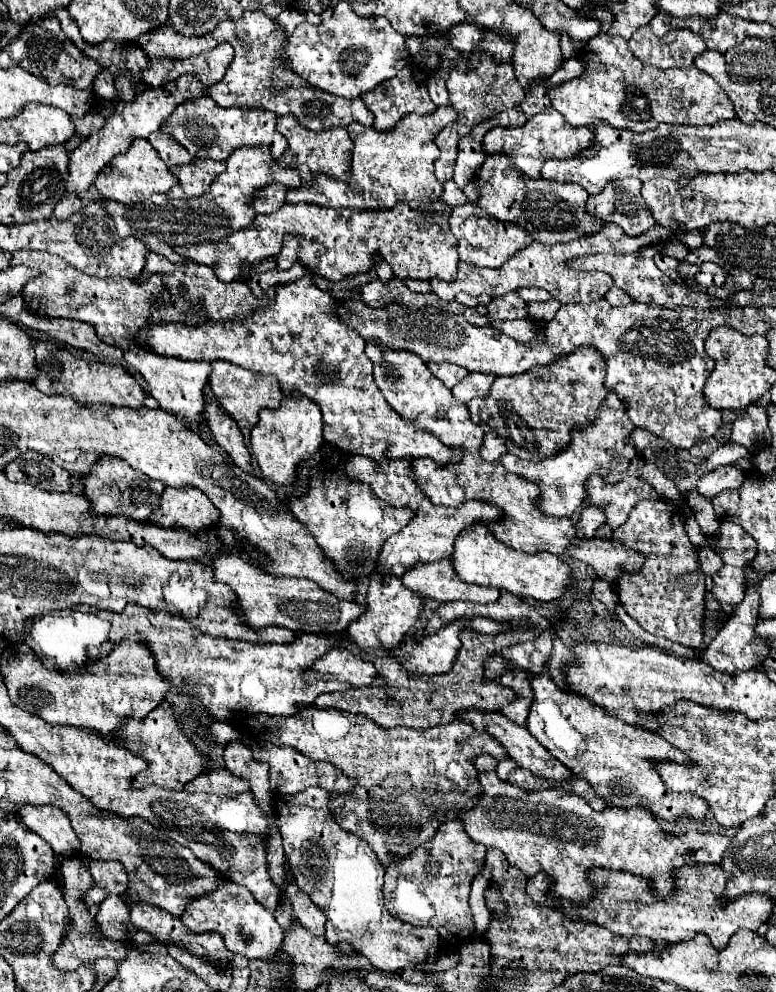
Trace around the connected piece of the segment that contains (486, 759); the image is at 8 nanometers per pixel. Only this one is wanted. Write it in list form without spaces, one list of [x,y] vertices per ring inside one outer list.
[[[479,755],[475,757],[475,763],[479,773],[489,773],[489,771],[495,771],[497,769],[497,759],[493,759],[491,755]]]

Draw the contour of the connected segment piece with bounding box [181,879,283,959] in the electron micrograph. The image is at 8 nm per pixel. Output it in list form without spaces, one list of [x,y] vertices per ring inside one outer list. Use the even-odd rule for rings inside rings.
[[[223,879],[219,881],[217,889],[211,893],[205,893],[201,897],[195,897],[183,911],[181,915],[183,925],[189,931],[203,933],[203,931],[217,931],[225,937],[225,945],[239,955],[245,957],[265,957],[273,959],[279,955],[281,939],[283,939],[283,929],[279,923],[273,919],[273,913],[267,911],[249,889],[237,887],[233,881]]]

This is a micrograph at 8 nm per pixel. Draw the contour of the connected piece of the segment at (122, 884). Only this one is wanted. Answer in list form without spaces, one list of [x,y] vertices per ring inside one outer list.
[[[81,855],[81,861],[91,869],[93,887],[91,891],[81,891],[81,903],[85,907],[99,907],[99,903],[109,895],[121,895],[127,889],[127,871],[121,861],[95,861]]]

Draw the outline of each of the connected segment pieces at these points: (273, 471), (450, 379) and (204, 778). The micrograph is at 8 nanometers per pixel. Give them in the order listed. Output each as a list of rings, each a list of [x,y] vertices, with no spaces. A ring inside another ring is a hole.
[[[293,393],[293,397],[283,397],[283,403],[277,411],[261,411],[259,423],[251,431],[249,447],[257,465],[265,479],[275,485],[293,485],[297,479],[297,469],[303,461],[311,459],[319,445],[323,443],[323,419],[317,403],[309,403],[309,399],[301,399],[301,395]]]
[[[429,363],[427,365],[431,369],[431,373],[441,379],[445,383],[445,387],[453,389],[457,383],[463,381],[463,377],[469,373],[467,369],[459,367],[459,365],[451,365],[451,363]]]
[[[217,769],[213,773],[195,777],[191,783],[185,785],[185,791],[187,793],[203,791],[203,793],[213,793],[213,795],[221,795],[221,797],[237,797],[237,795],[249,791],[249,783],[233,777],[225,769]]]

